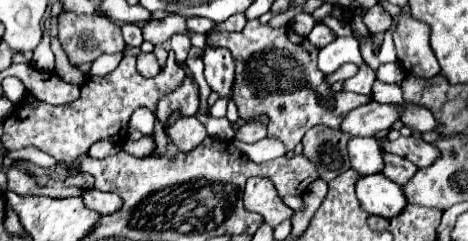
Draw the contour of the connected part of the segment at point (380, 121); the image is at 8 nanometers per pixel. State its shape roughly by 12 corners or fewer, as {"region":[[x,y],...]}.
{"region":[[371,100],[343,118],[351,136],[375,136],[399,120],[399,108]]}

